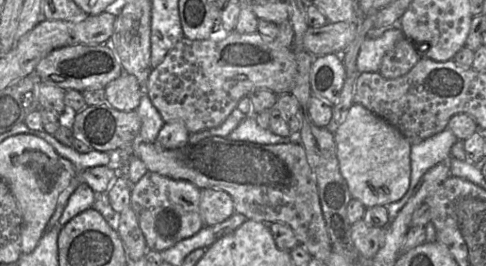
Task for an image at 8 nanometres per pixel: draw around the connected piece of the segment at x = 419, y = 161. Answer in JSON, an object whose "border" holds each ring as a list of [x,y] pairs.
{"border":[[[446,128],[442,132],[411,146],[409,188],[401,199],[385,206],[387,208],[389,222],[396,217],[401,208],[410,199],[422,176],[431,167],[451,157],[451,148],[457,141],[458,138]]]}

